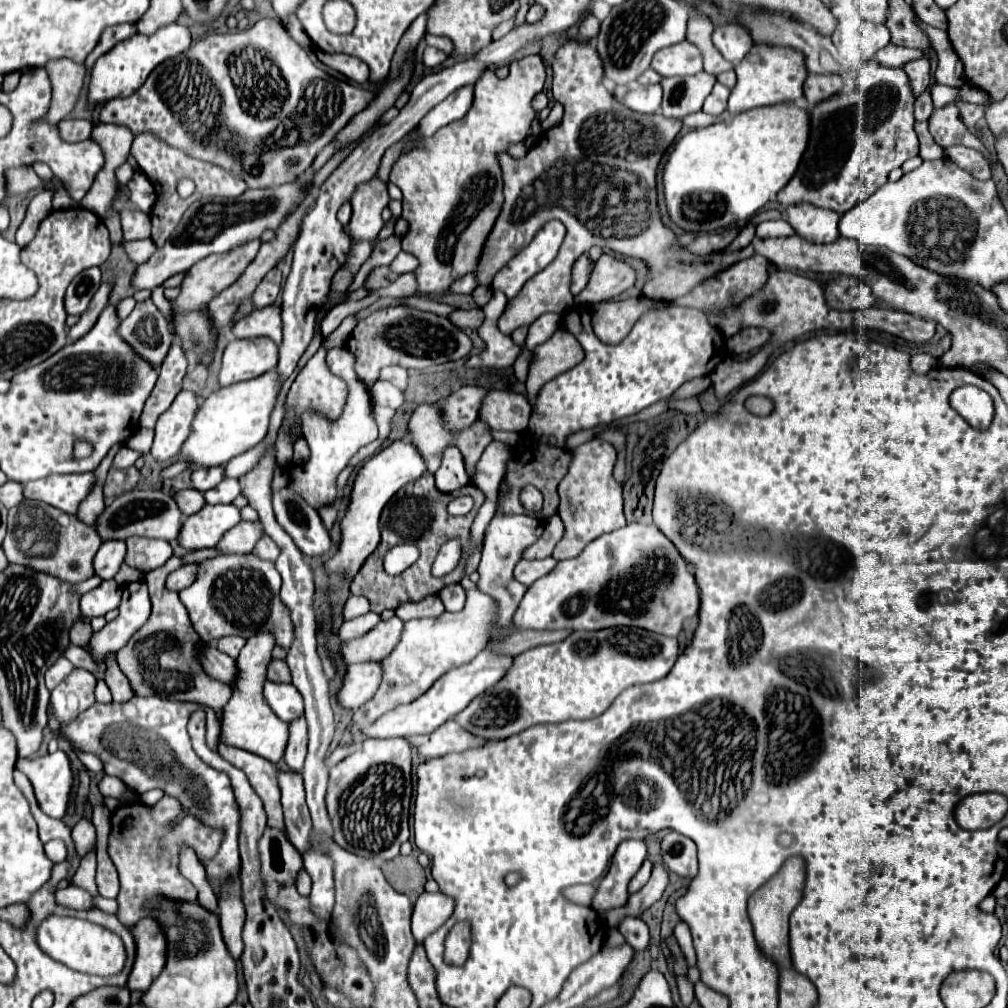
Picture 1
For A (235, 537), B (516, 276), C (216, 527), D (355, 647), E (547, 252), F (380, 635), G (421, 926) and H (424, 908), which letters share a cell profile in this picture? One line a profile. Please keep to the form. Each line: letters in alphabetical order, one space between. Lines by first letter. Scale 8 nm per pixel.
A
B E
C
D F
G H

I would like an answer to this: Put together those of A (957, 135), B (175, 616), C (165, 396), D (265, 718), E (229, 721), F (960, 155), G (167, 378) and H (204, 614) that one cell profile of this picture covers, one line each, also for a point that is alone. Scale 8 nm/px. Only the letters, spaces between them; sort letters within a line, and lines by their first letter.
A
B
C G
D E
F
H

